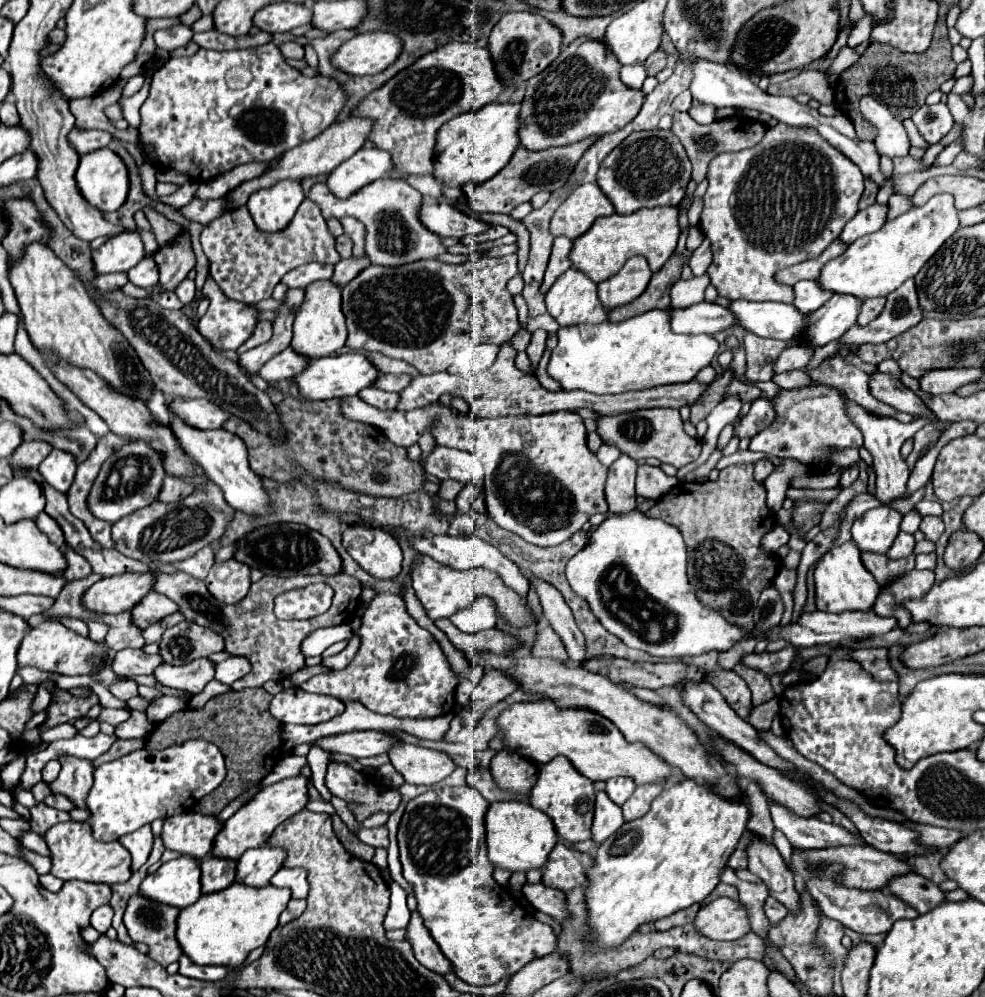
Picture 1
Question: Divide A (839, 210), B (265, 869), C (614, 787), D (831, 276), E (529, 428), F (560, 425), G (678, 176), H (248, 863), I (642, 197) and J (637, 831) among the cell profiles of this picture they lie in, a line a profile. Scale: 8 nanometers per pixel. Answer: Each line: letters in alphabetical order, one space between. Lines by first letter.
A
B H
C
D
E F
G I
J

